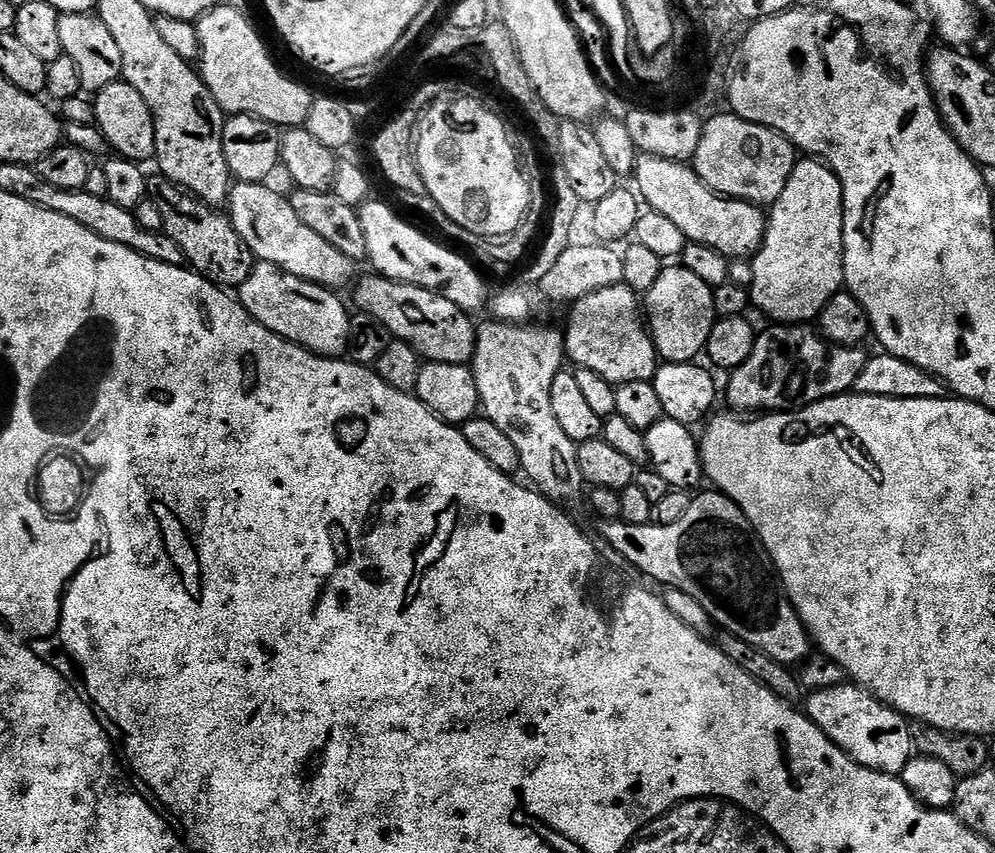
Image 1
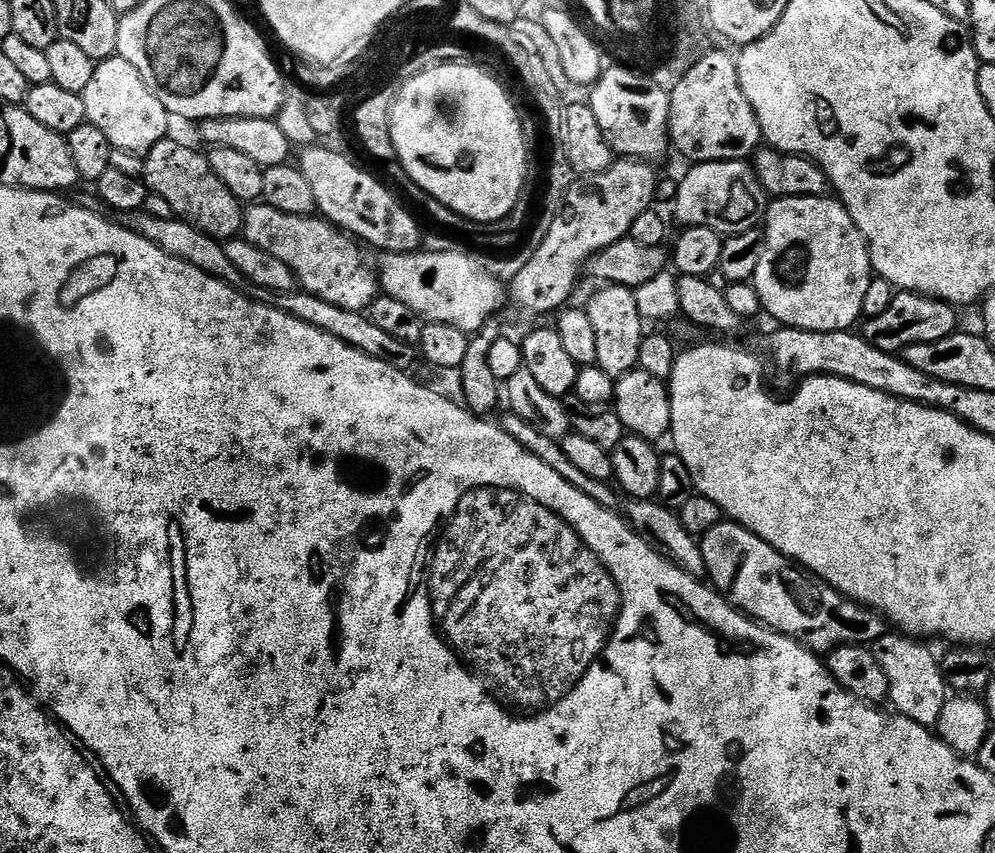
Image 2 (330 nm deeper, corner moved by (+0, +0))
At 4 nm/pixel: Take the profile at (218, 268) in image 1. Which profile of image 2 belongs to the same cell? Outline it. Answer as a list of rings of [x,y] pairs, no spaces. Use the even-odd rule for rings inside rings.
[[[165,138],[158,141],[144,156],[142,181],[149,193],[166,198],[166,202],[170,202],[170,210],[177,220],[185,220],[187,224],[202,230],[207,236],[212,236],[221,242],[239,237],[244,227],[245,205],[238,198],[234,198],[234,194],[230,194],[230,190],[226,190],[224,183],[219,180],[218,174],[214,174],[214,170],[210,170],[210,162],[203,151],[199,152],[198,149],[191,148],[190,145],[183,144],[180,140],[172,139]]]

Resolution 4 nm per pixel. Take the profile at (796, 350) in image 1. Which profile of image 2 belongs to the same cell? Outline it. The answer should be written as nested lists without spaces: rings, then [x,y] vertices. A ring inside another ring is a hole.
[[[897,291],[894,302],[883,312],[863,321],[862,335],[878,350],[893,354],[903,353],[905,348],[926,342],[942,342],[961,327],[960,316],[955,307],[939,300],[937,296],[924,296],[921,292]]]

